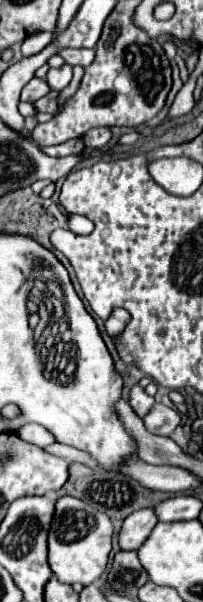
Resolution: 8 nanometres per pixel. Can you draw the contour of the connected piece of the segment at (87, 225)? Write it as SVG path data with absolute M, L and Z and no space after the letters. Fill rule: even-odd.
M69 215L69 229L73 231L73 233L79 233L79 235L89 235L91 231L93 231L93 223L87 219L87 217L83 217L83 215Z

